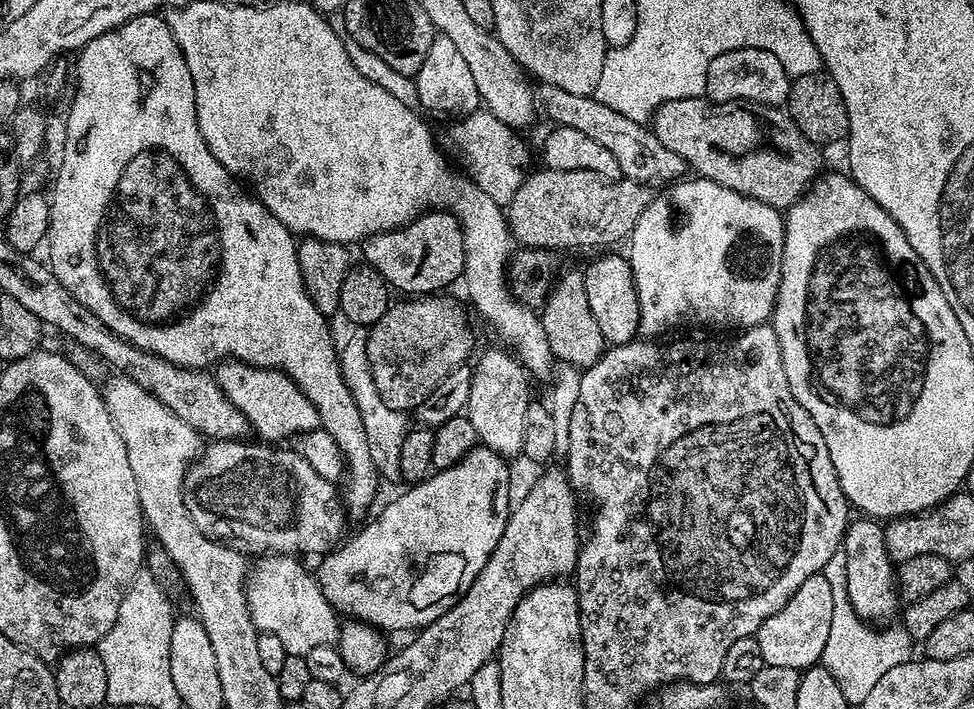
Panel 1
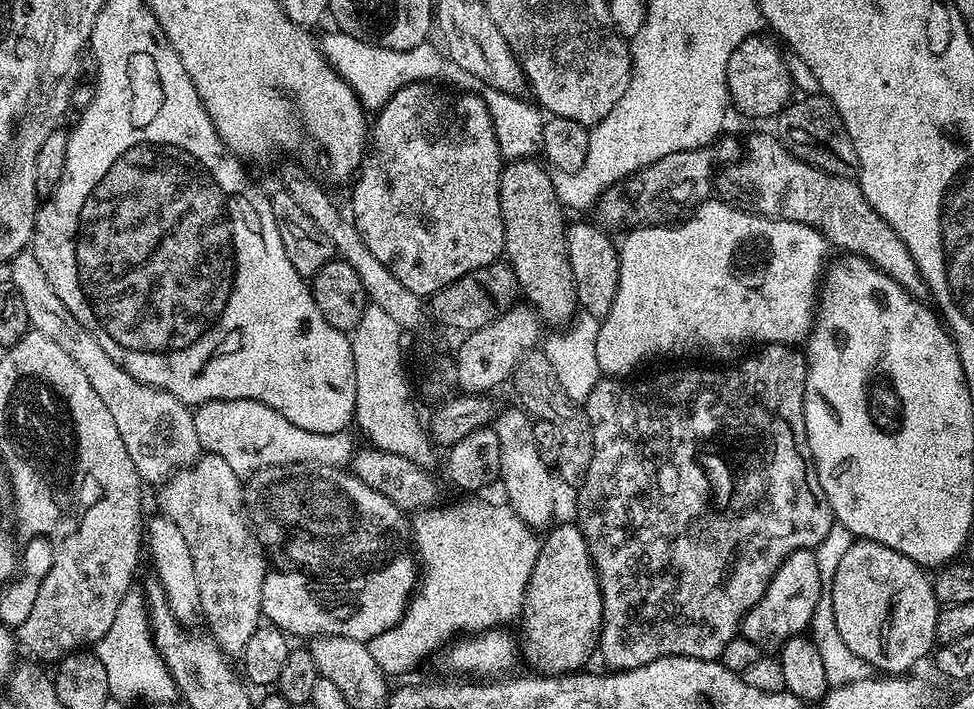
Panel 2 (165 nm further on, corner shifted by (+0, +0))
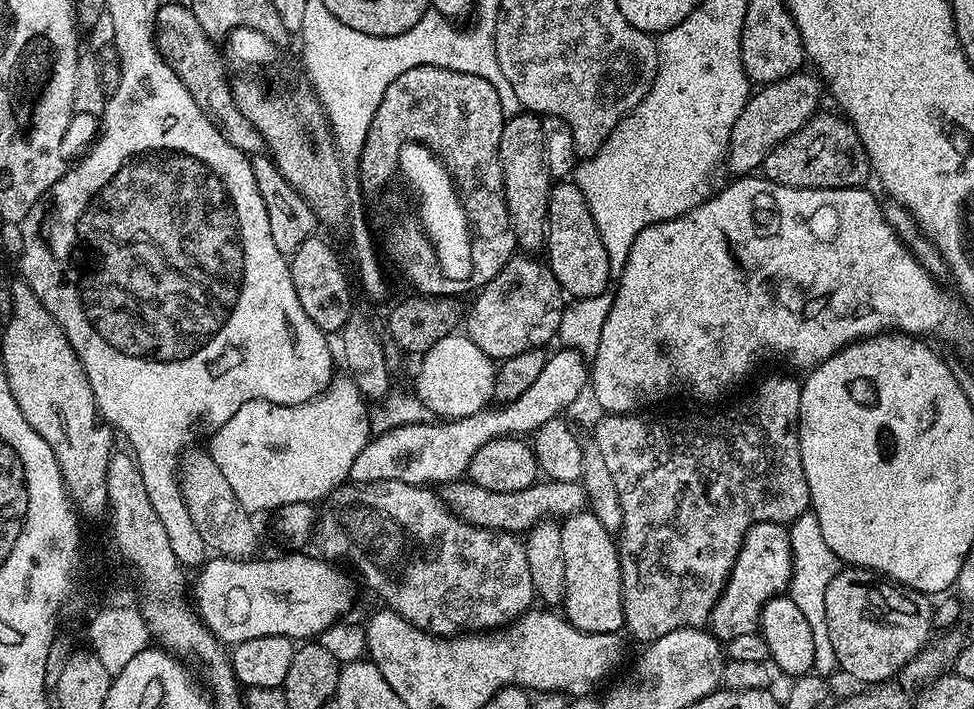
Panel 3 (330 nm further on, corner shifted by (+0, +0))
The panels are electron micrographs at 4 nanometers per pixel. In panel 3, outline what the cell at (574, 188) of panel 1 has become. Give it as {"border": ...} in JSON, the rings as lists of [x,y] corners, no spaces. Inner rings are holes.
{"border":[[[801,70],[773,84],[763,85],[749,95],[728,138],[726,168],[728,164],[733,177],[755,173],[763,165],[766,154],[770,154],[774,145],[794,134],[804,123],[817,115],[821,107],[820,88],[822,92],[821,81],[811,71]]]}

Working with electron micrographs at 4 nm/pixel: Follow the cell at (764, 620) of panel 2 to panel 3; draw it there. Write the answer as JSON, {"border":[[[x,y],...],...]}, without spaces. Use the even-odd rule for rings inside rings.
{"border":[[[774,520],[750,526],[740,543],[732,573],[712,611],[711,634],[720,642],[727,642],[738,638],[738,634],[757,631],[764,604],[775,596],[787,593],[791,581],[792,547],[788,541],[788,528]]]}

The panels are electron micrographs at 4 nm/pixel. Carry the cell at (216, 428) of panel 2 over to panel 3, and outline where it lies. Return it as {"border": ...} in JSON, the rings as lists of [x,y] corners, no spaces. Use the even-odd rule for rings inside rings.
{"border":[[[347,374],[337,375],[327,392],[304,404],[271,404],[265,400],[251,400],[211,433],[210,454],[222,470],[222,478],[230,482],[234,498],[249,513],[271,513],[287,504],[307,504],[323,501],[333,488],[339,488],[349,479],[351,466],[359,452],[370,441],[370,408],[358,386]]]}

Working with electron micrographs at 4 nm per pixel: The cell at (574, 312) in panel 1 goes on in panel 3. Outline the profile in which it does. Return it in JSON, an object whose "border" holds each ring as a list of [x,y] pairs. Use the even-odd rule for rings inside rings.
{"border":[[[527,110],[519,115],[505,119],[502,138],[500,139],[500,176],[504,180],[504,201],[510,218],[512,233],[517,245],[525,253],[532,254],[535,248],[543,249],[546,244],[548,226],[548,195],[552,193],[553,177],[548,175],[548,167],[544,161],[544,143],[542,142],[541,117]]]}

